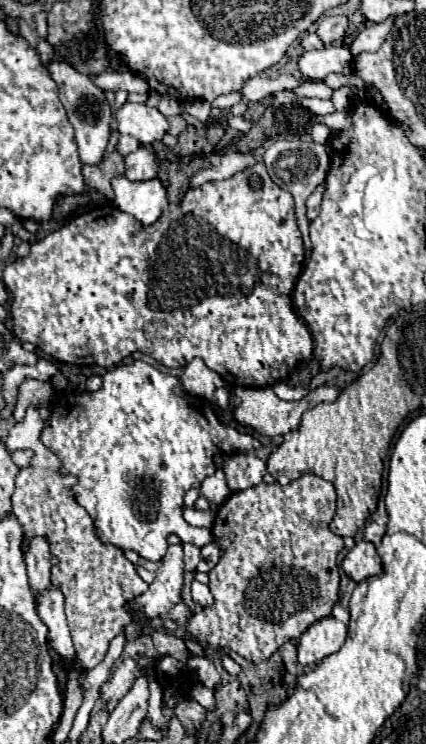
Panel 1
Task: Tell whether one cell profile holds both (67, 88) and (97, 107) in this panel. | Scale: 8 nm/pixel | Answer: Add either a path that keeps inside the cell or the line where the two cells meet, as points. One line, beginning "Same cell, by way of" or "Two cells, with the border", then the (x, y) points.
Same cell, by way of (79, 102)

